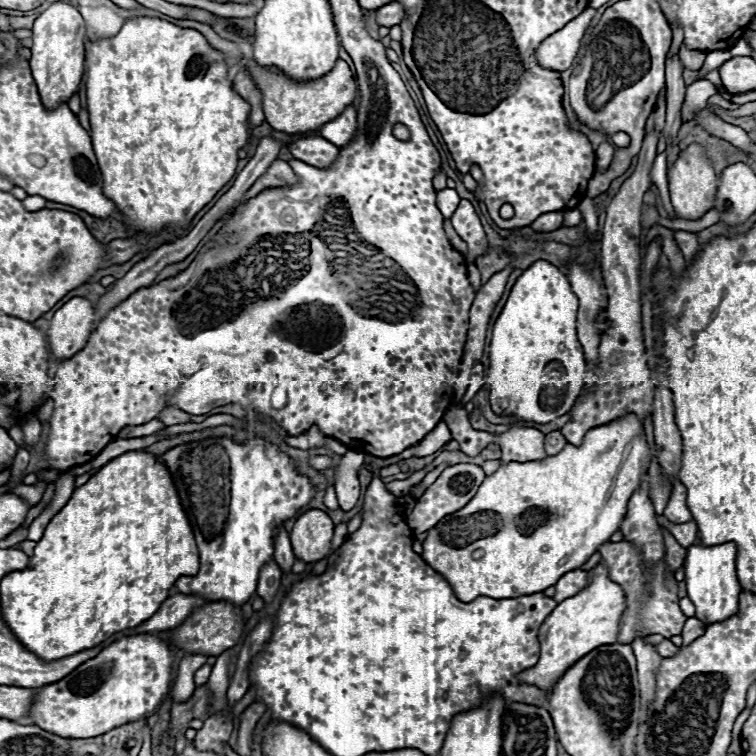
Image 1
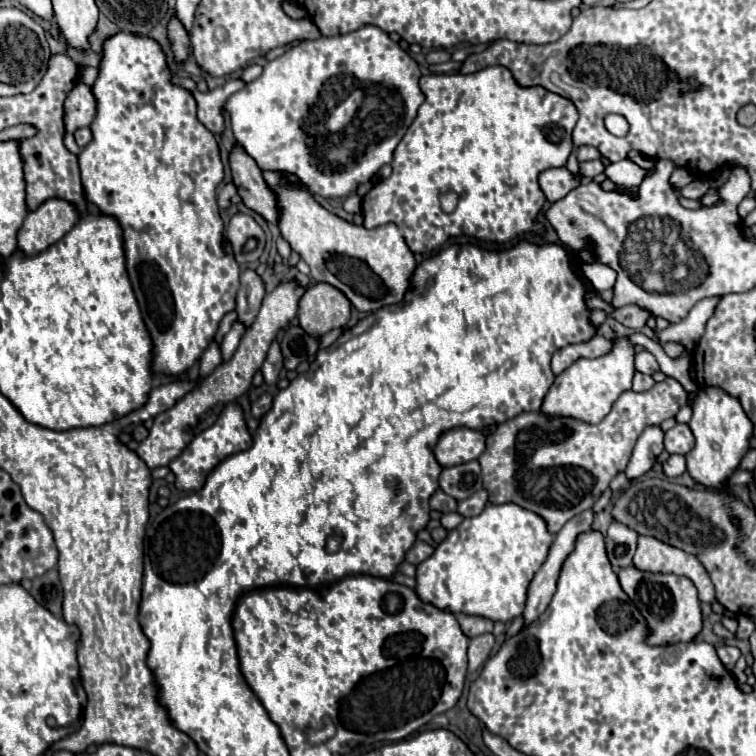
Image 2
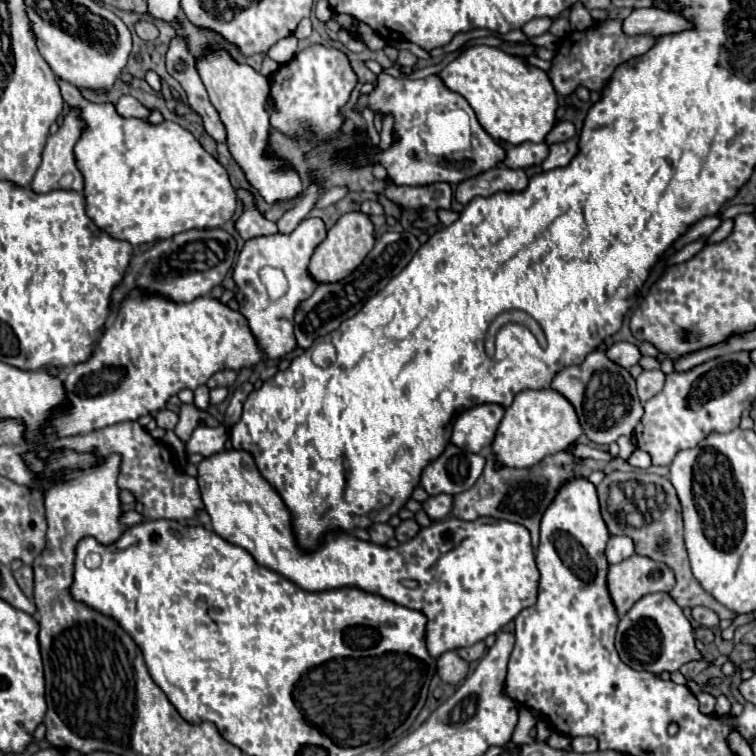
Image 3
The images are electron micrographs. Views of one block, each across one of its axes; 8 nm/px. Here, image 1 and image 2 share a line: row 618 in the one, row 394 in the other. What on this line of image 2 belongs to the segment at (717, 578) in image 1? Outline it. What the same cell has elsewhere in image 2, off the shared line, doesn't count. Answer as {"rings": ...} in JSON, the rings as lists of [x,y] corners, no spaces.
{"rings":[[[702,388],[692,406],[692,412],[694,414],[690,420],[690,430],[696,438],[696,446],[684,456],[686,470],[698,484],[722,492],[728,484],[728,478],[740,466],[742,456],[750,448],[754,426],[742,410],[740,402],[720,388]]]}

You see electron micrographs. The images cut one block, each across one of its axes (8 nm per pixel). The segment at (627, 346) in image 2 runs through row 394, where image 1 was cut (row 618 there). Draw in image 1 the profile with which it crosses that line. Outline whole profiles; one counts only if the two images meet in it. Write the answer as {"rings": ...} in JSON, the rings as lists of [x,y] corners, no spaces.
{"rings":[[[598,564],[596,568],[592,568],[590,576],[592,576],[590,586],[584,588],[582,592],[578,592],[576,596],[560,602],[548,614],[544,624],[540,626],[540,634],[538,634],[540,644],[542,644],[540,660],[532,668],[526,668],[526,670],[522,670],[518,674],[520,684],[538,686],[546,694],[552,694],[556,682],[564,676],[564,672],[572,664],[576,664],[582,656],[586,656],[594,648],[616,642],[618,622],[620,622],[620,616],[622,616],[622,612],[626,608],[624,592],[616,582],[612,582],[606,576],[604,564]]]}

